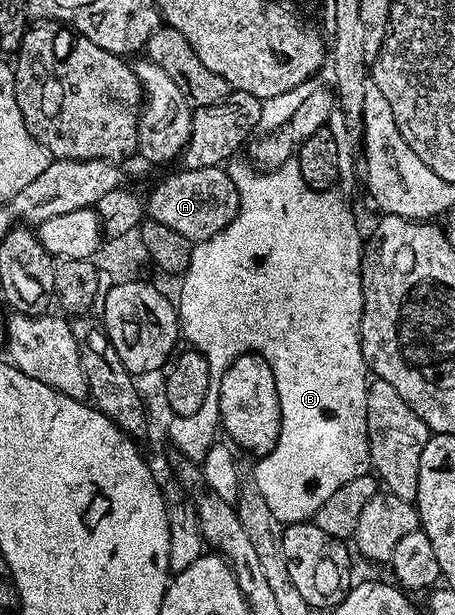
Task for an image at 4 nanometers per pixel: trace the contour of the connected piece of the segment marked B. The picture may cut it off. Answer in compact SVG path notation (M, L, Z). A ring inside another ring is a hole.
M290 159L272 171L257 170L251 163L227 165L228 177L234 182L238 190L240 209L230 222L230 226L223 228L214 238L193 243L188 267L182 273L184 281L180 284L180 300L178 299L178 315L180 317L180 331L183 339L189 340L191 347L206 358L210 366L210 386L219 389L220 377L239 356L255 354L261 356L270 366L274 374L274 382L278 390L280 403L280 433L274 450L255 461L254 474L251 478L253 486L261 492L274 512L276 519L282 525L298 524L312 518L323 503L334 494L339 487L352 479L365 475L370 468L368 454L368 423L366 422L366 402L368 398L369 381L366 376L366 365L362 346L360 345L360 319L364 313L364 299L362 298L362 278L360 277L360 262L362 257L362 232L356 225L356 216L352 208L339 196L339 191L315 192L302 178L300 167L295 159Z

